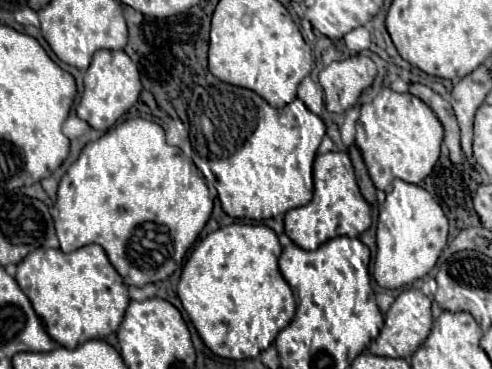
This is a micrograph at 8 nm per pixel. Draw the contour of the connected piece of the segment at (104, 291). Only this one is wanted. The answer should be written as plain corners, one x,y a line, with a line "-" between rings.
86,245
72,253
44,247
36,249
18,263
16,281
32,301
48,335
66,349
116,333
130,301
122,277
110,265
100,245

